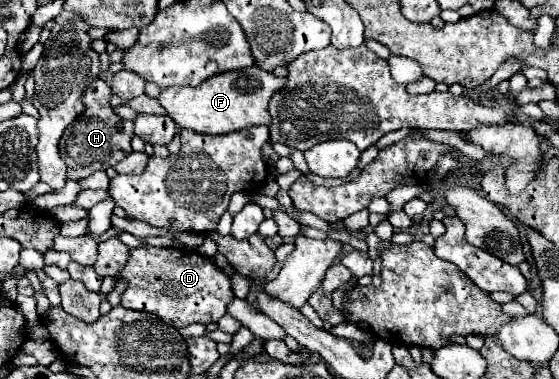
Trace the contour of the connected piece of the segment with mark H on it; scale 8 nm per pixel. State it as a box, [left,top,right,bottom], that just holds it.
[60,79,134,181]

